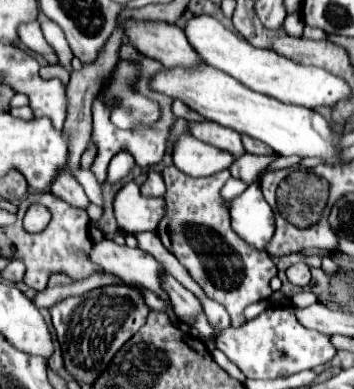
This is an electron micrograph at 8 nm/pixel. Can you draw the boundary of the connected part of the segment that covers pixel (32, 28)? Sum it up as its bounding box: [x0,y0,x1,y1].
[19,22,57,64]

